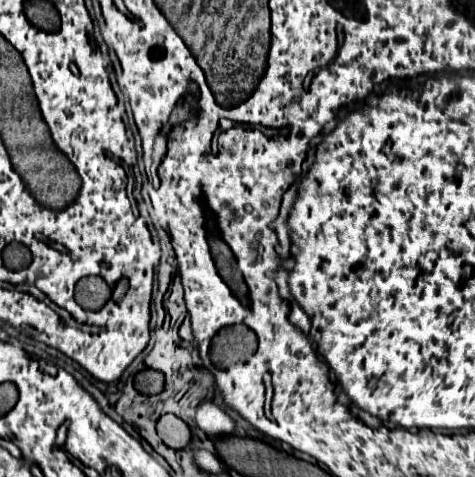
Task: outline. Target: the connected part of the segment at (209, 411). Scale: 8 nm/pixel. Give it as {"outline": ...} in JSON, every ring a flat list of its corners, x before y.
{"outline":[[203,401,195,413,195,425,209,437,233,435,237,431,237,423,213,401]]}

